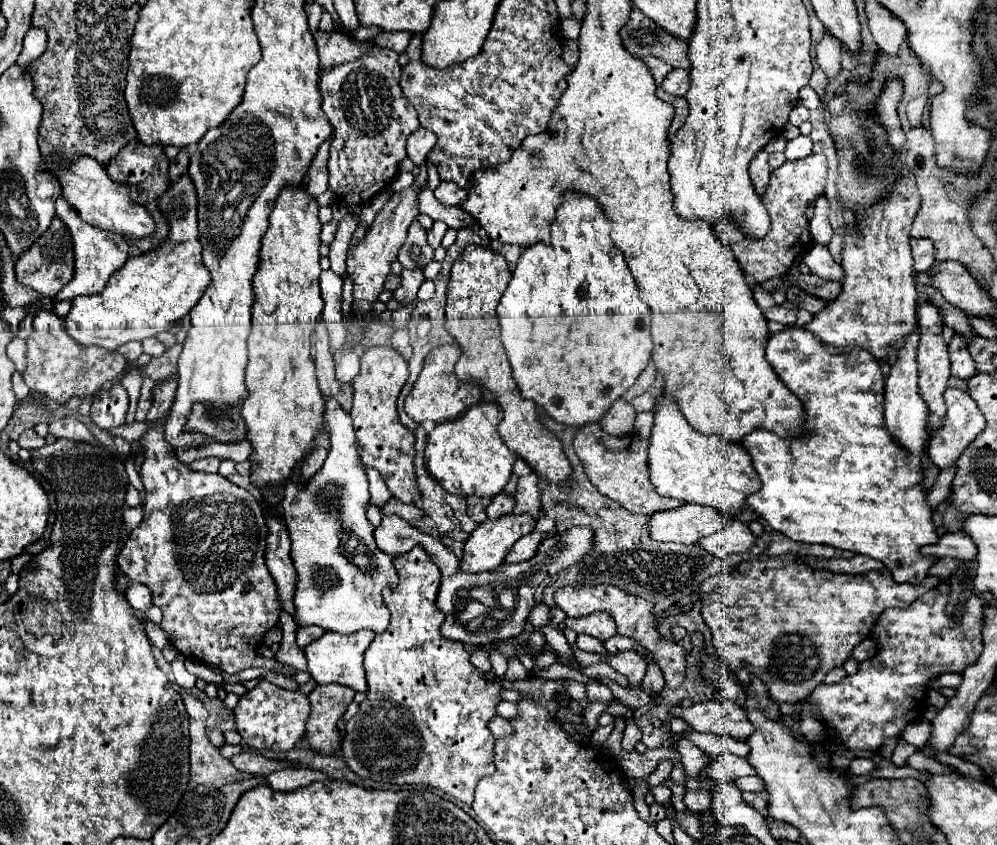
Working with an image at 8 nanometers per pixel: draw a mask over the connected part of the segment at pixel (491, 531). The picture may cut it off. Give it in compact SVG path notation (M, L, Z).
M508 514L498 520L486 520L480 524L464 544L464 556L460 558L460 572L476 574L498 568L512 544L534 530L534 518Z

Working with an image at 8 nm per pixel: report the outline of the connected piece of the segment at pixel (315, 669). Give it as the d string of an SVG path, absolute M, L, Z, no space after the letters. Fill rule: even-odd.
M334 630L324 632L318 640L310 642L304 648L304 656L308 660L308 672L318 684L344 684L354 688L356 692L366 692L366 672L362 666L362 658L370 642L374 640L372 630L358 630L352 634L340 634Z

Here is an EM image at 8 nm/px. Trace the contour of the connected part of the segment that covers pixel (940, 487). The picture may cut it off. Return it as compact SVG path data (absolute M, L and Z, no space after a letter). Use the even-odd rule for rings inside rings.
M950 466L948 470L940 472L936 484L928 492L928 506L930 506L930 510L936 510L936 506L948 498L950 490L952 490L952 478L954 478L954 466Z

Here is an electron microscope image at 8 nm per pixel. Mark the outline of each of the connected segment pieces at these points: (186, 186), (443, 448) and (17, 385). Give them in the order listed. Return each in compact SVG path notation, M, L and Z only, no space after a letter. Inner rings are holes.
M184 174L176 184L172 184L166 194L160 198L160 210L166 214L170 224L170 238L158 250L148 252L144 256L132 256L126 264L112 274L106 288L96 296L76 296L72 300L72 310L64 318L64 326L70 338L74 338L82 346L100 346L110 352L118 350L122 344L132 340L146 340L160 332L168 332L178 320L182 320L204 294L210 274L202 264L202 246L198 242L198 220L196 220L196 190L192 180Z
M480 402L468 408L460 418L436 424L426 444L426 468L432 478L456 496L488 496L500 494L510 480L516 456L498 436L500 410L496 404Z
M17 371L13 374L13 390L18 400L26 398L30 392L30 389L27 388L27 385L22 377L22 374Z

